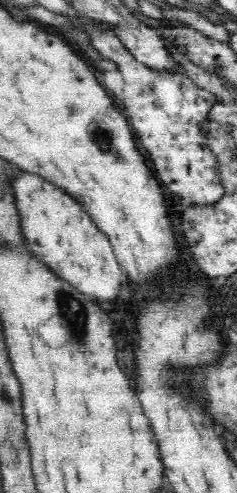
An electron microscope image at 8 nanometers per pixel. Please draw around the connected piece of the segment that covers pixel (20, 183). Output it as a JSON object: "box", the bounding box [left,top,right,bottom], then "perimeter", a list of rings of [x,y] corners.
{"box":[17,175,123,303],"perimeter":[[[25,175],[17,179],[17,205],[31,253],[43,259],[59,281],[99,301],[109,303],[119,297],[119,279],[123,277],[123,271],[113,257],[109,241],[97,231],[97,227],[93,227],[91,219],[73,199],[69,199],[69,195],[57,191],[57,187],[43,179]]]}

